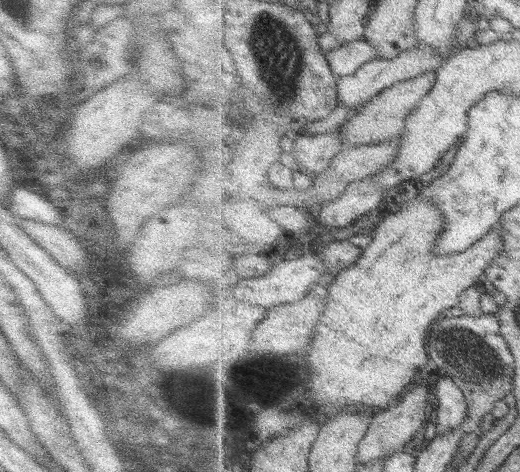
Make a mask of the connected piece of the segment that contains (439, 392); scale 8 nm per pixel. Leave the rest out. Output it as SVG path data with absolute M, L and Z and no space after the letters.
M440 375L436 381L435 395L440 405L437 410L438 435L458 430L464 420L470 418L467 397L464 390L450 377Z

